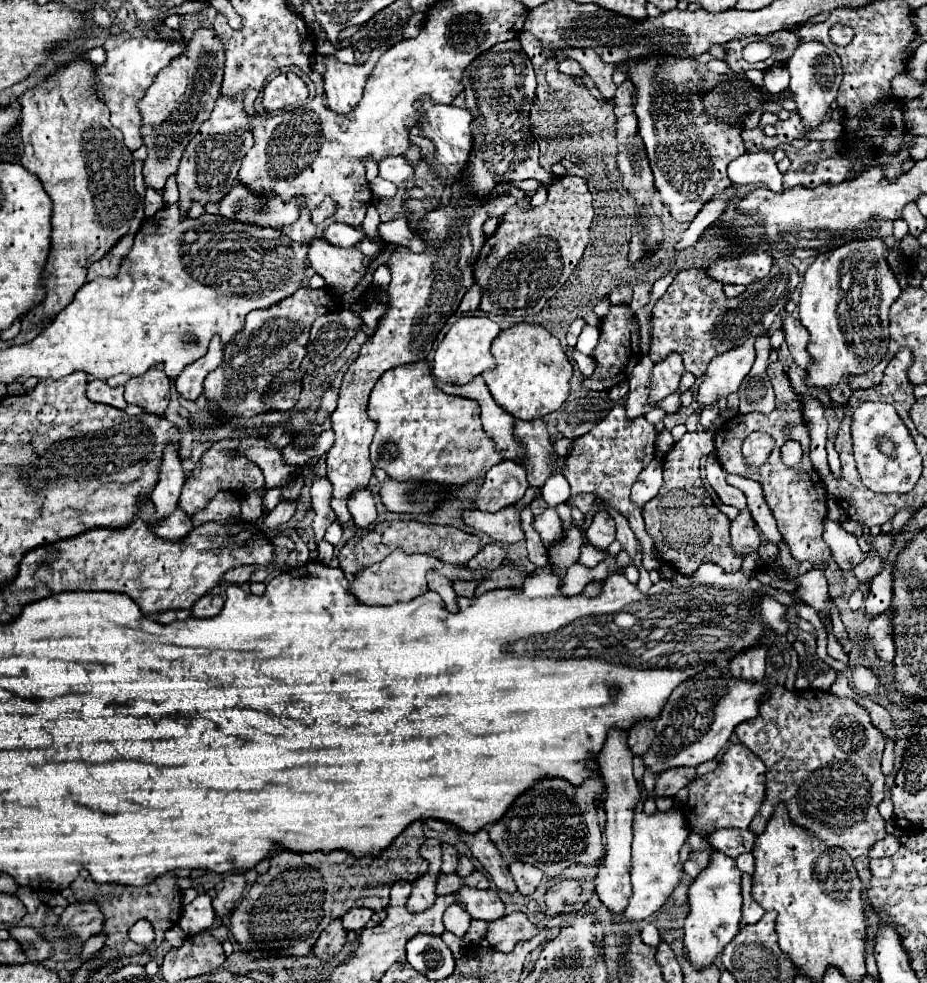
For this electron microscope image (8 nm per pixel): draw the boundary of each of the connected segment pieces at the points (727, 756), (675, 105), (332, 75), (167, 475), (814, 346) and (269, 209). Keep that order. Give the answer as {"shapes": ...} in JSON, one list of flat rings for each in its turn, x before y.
{"shapes":[[[734,743,726,749,722,755,722,761,718,767,704,775,696,777,686,789,688,789,688,801,684,805,684,815,688,829,702,835,702,839,708,843,708,837,726,827,738,827,738,829,748,829,750,821,754,819,754,813,758,813,758,805,762,805,762,797,766,791,766,777,764,777,766,767,746,745]],[[666,57,666,59,648,59,640,61,640,65,630,67,630,79,636,85,636,115,638,115,638,131,644,141,650,169,654,173,654,185,662,197,662,203,668,207,676,221,692,221,696,213,708,203,716,193,724,191,730,185,726,175,726,167,732,159,744,153,742,145,742,129,728,127,722,121,716,121,702,113,702,91,698,89,700,77,696,73,696,65,692,59]],[[378,49,368,59,366,67,352,67,346,63,340,63,334,55,322,55,326,61,326,77,324,77,324,93,328,97,328,107,336,113,348,113,352,111,360,97,366,83,366,77,370,75,372,67,376,65,378,57,386,49]],[[168,441,164,447,162,463,160,463,160,475,154,491,150,493,150,499,156,505,156,517,162,519,174,511,178,505,178,497,184,485,184,471,180,465,180,457,176,451,176,443]],[[880,237,874,239,862,239,862,241,850,241,842,247,830,249,830,253,822,253,814,259,814,263,806,269,802,289,800,289,800,323,810,333,808,353,814,359,808,365,808,385,810,387,822,387,832,389,840,383,840,379,846,379,850,373,866,373,872,369,872,365,878,363,878,357,882,351,870,349,872,339,888,339,888,309,900,295,900,285,896,281,894,271,890,269,886,261,886,243]],[[236,183,230,193,226,193,222,201,218,201,222,217,278,231,298,219,298,213,302,213,302,205,304,197,294,197,294,201,282,201,274,195,258,197,256,193,250,193,250,189,246,189,246,185,242,183]]]}

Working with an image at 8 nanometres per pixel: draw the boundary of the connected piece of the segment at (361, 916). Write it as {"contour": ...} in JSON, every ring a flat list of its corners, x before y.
{"contour":[[354,907,354,909,350,909,342,917,344,929,346,931,360,931,360,929,366,927,366,923,370,921,370,917,372,917,372,911,370,909,366,909,366,907]]}

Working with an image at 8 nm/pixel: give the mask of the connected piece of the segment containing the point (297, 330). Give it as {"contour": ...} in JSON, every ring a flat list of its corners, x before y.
{"contour":[[300,287,294,295,278,301,278,305,270,305,270,309,256,309,246,315,244,329,238,337,226,345,224,361,214,371,208,373,204,381,204,395,210,405,218,405,230,417,236,413,248,413,254,417,264,413,262,393,268,389,272,377,280,369,296,369,306,355,310,325,318,315,338,311,340,303,332,299,328,289,310,289]]}

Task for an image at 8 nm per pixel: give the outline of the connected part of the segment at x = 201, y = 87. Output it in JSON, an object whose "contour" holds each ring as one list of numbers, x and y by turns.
{"contour":[[196,29,184,55,172,59,172,63,162,69,162,73,154,79,150,89,144,95,144,107,140,107,140,113,144,117,142,121,142,139,148,147,148,157,144,159,144,181,148,187,162,189,166,179,176,173,180,157,184,147,190,143,190,139,198,133,200,123,212,113,214,101,220,97,220,83,222,83,222,69,224,69,224,47,218,39,218,35,212,29]]}

